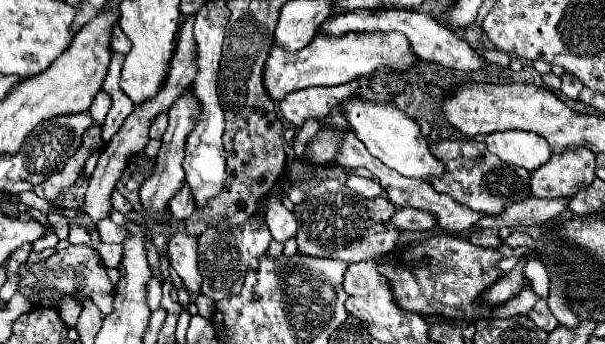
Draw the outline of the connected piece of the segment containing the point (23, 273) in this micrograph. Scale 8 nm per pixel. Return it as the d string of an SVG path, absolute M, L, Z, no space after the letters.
M69 244L65 250L57 250L53 258L33 264L33 268L29 268L27 262L23 262L19 266L19 278L21 280L17 292L23 294L33 308L53 308L55 312L61 312L61 300L57 298L59 292L73 296L79 306L83 306L85 300L91 300L103 316L109 316L113 312L115 286L109 282L101 256L87 244Z

